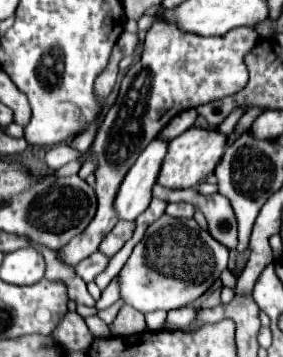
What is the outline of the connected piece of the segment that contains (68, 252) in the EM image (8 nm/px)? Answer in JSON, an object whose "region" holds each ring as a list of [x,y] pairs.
{"region":[[[159,21],[147,31],[141,59],[125,73],[115,105],[101,119],[99,131],[89,151],[81,153],[77,159],[79,163],[85,163],[87,159],[97,161],[95,191],[99,205],[97,215],[89,227],[59,251],[63,261],[77,265],[81,259],[99,249],[101,239],[119,221],[117,215],[113,215],[113,199],[117,197],[119,185],[125,179],[129,167],[177,113],[215,99],[223,99],[227,95],[235,95],[245,87],[247,67],[243,57],[257,45],[257,41],[259,35],[253,27],[235,27],[221,37],[199,37]]]}

